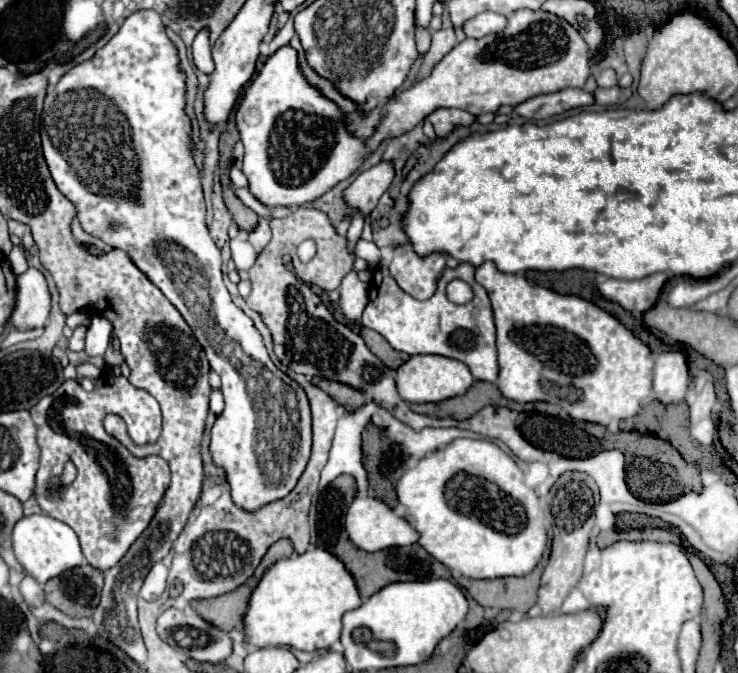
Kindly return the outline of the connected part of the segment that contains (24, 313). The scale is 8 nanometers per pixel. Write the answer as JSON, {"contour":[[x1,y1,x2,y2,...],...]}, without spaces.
{"contour":[[28,268,16,276,16,304,10,324,16,330,42,328,50,314,50,292,44,276,36,268]]}

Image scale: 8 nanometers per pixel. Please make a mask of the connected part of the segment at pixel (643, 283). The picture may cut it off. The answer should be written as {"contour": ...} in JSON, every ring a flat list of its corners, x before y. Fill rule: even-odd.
{"contour":[[658,272,658,274,646,276,642,280,630,280,630,282,604,278,596,284,596,288,600,290,600,294,606,300,620,304,634,318,642,318,644,312,656,304,660,290,668,278,670,276,666,272]]}

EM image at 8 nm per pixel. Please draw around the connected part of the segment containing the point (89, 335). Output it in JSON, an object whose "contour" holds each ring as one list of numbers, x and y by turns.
{"contour":[[92,316,92,326,86,332,86,356,94,358,94,356,102,356,110,344,110,334,112,334,112,326,106,318,102,316]]}

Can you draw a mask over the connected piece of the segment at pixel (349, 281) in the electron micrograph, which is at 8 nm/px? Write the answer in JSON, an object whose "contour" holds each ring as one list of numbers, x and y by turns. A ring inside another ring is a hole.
{"contour":[[352,270,350,274,344,276,344,280,340,284,338,308,342,310,342,314,348,322,356,324,360,320,366,304,368,304,368,284,358,280,356,272]]}

